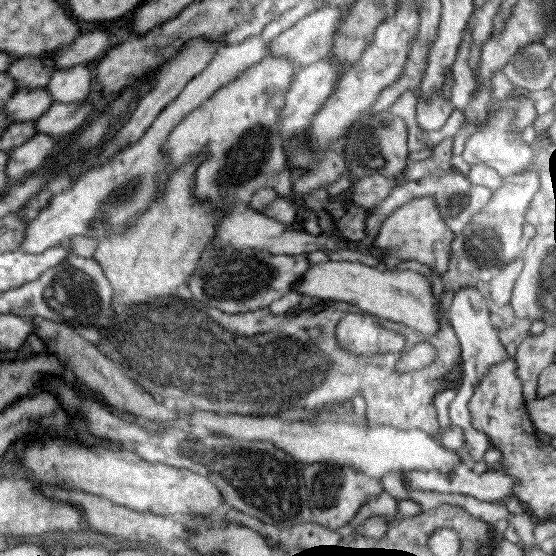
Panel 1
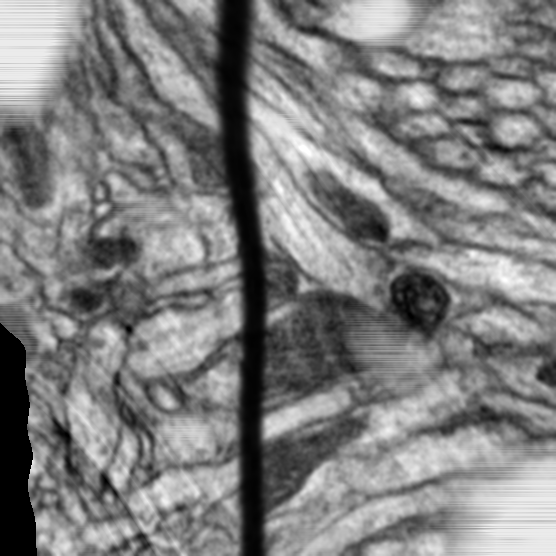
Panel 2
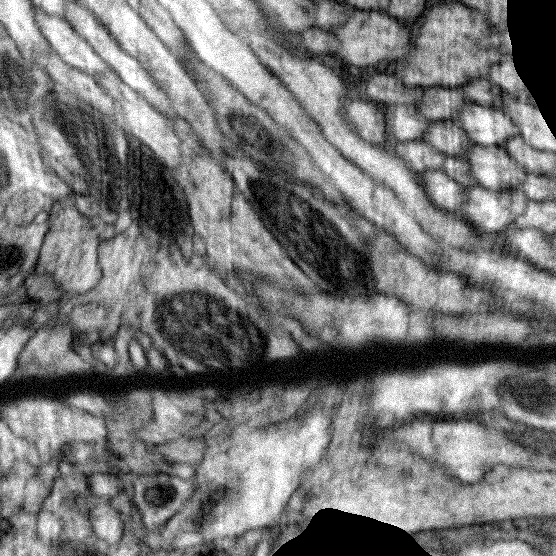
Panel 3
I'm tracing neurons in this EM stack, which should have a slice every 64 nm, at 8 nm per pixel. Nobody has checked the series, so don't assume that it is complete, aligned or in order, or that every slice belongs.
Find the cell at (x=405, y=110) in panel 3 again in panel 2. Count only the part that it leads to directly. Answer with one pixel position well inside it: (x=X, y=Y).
(x=420, y=95)

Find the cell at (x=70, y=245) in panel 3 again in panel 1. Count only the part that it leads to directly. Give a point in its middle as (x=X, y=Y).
(x=415, y=233)

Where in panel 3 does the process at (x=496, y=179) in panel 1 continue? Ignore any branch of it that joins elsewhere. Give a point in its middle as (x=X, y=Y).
(x=25, y=209)

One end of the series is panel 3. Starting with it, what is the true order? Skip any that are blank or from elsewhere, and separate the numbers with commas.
3, 2, 1

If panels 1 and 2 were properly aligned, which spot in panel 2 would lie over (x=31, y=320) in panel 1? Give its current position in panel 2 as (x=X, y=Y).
(x=465, y=320)

